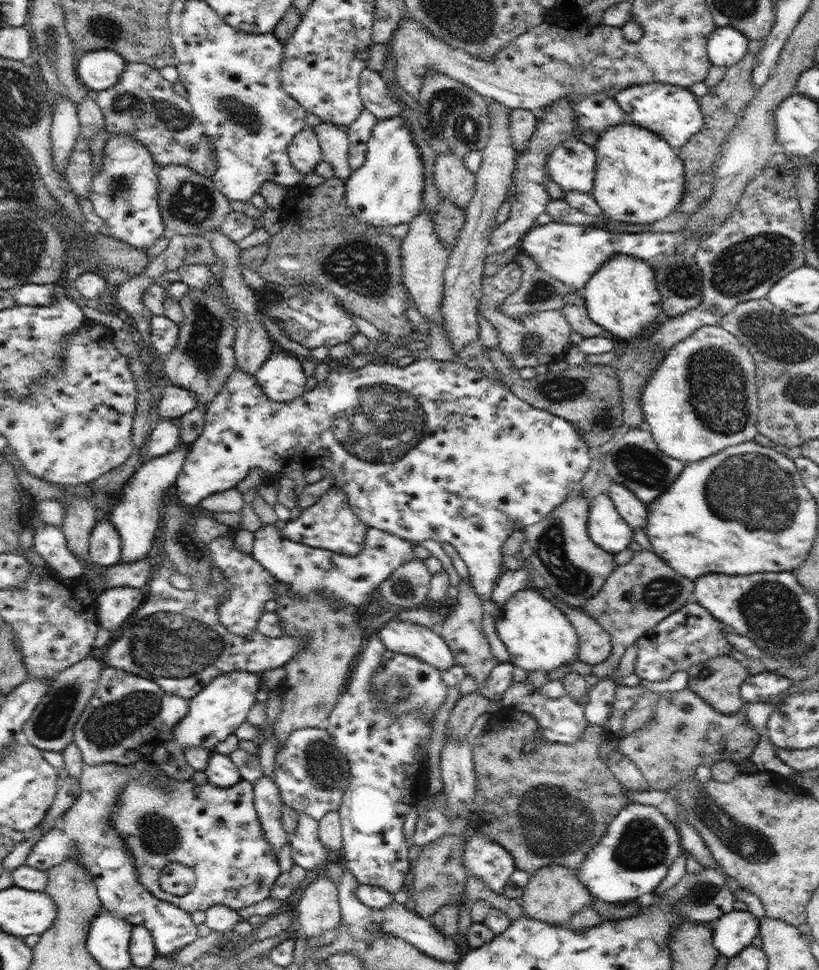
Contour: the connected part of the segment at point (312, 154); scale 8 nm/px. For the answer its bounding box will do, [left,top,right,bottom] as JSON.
[288,126,323,175]

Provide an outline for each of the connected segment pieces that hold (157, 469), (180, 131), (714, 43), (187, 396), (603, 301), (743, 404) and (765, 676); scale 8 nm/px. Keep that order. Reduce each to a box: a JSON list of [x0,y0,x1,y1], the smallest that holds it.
[[108,443,187,563],[96,61,216,177],[708,26,748,66],[158,383,198,420],[583,254,663,340],[640,324,759,463],[740,671,793,702]]

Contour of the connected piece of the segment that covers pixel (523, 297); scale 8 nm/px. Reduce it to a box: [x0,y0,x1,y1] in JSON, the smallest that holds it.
[501,250,569,319]

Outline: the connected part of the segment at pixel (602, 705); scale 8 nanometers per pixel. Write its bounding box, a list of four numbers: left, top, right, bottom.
[585,675,616,729]

